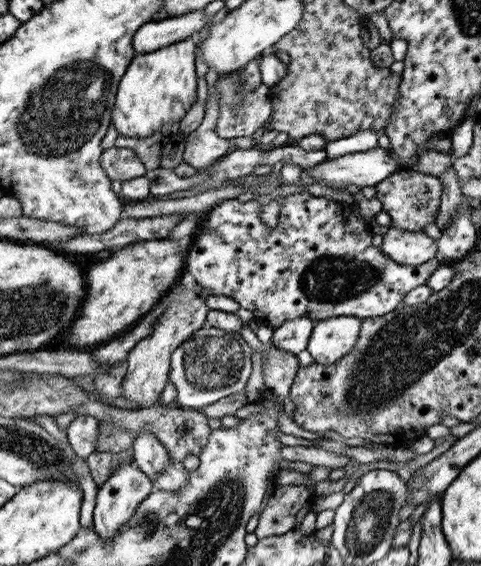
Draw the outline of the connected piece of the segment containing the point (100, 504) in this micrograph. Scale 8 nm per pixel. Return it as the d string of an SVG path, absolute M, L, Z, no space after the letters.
M133 460L123 462L110 475L110 478L101 484L96 497L96 504L93 510L93 527L102 539L114 537L120 527L130 521L138 505L154 490L153 482L148 475L140 470Z

